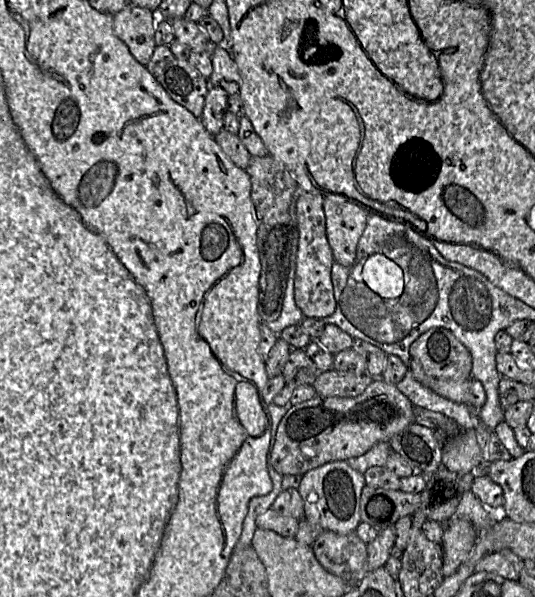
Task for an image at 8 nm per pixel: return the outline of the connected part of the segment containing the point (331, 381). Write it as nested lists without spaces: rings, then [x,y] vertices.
[[[331,369],[320,372],[312,385],[318,396],[356,397],[362,394],[373,380],[369,374],[354,375]]]

